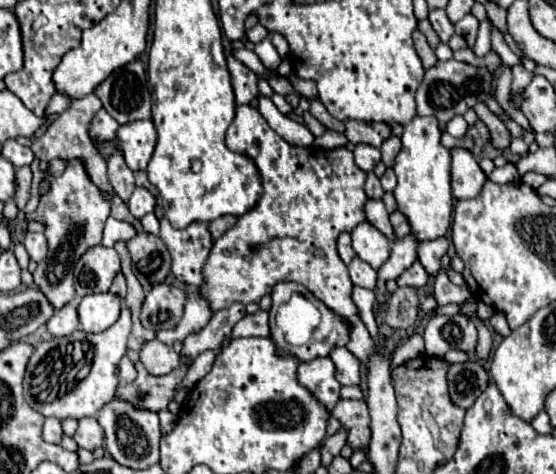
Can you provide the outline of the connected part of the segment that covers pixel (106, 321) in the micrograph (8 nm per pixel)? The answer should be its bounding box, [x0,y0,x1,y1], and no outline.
[77,293,121,333]

